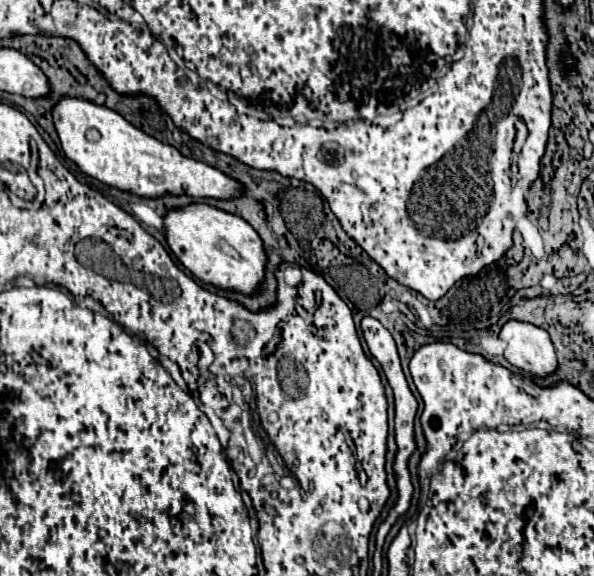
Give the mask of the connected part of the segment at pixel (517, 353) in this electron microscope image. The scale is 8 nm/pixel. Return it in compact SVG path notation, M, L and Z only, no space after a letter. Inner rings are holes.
M508 321L500 331L500 339L506 343L504 357L522 371L544 377L558 365L550 335L532 323Z

